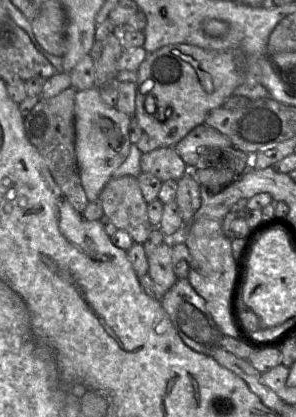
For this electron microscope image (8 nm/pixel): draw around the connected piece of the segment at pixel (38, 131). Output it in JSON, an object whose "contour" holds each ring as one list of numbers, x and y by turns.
{"contour":[[70,86,52,98,40,98,24,117,23,122,27,139,45,160,51,176,69,204,75,211,82,214,89,201,81,184,75,155,74,103,76,93,77,90]]}

